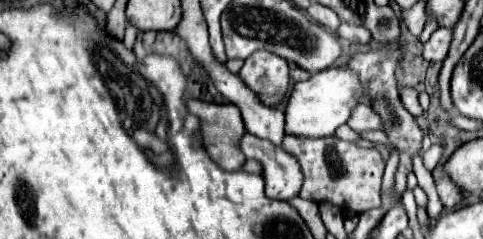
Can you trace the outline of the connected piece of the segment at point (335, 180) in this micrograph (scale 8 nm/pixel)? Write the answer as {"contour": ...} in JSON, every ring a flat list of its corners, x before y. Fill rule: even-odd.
{"contour":[[286,135,284,149,288,149,298,159,304,173,304,185,298,197,310,201,330,201,342,211,356,211,356,213,364,213,380,205,378,189,382,185,386,159,376,147,364,149,354,143,342,141,336,135,328,135,324,139]]}

